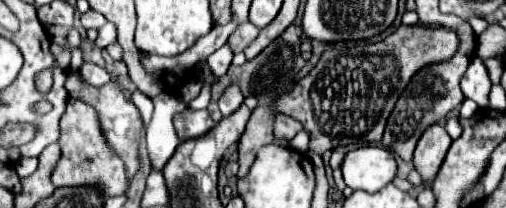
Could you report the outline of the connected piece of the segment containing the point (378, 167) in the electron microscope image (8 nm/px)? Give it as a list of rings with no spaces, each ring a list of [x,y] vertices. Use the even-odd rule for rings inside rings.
[[[365,146],[345,152],[341,172],[349,188],[377,192],[395,178],[397,162],[391,150],[379,146]]]

